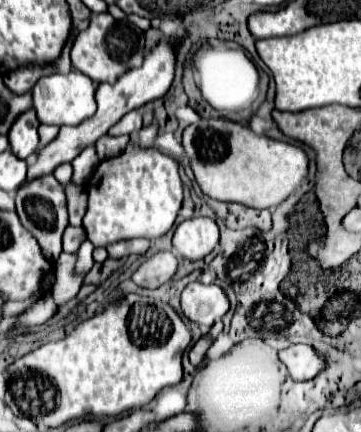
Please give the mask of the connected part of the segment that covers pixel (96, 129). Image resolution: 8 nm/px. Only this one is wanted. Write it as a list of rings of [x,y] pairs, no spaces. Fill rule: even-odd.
[[[160,41],[144,59],[144,65],[140,69],[130,69],[128,73],[124,73],[114,85],[102,83],[96,89],[96,103],[98,103],[98,111],[82,121],[76,127],[60,127],[60,133],[56,135],[54,141],[50,141],[46,147],[38,149],[32,163],[28,165],[28,177],[26,181],[32,181],[36,177],[44,177],[48,173],[52,173],[58,165],[62,163],[70,163],[82,149],[86,149],[88,145],[94,145],[102,135],[108,133],[108,129],[118,123],[126,113],[130,113],[136,107],[142,107],[150,101],[156,101],[160,97],[166,95],[166,91],[172,85],[174,79],[174,47],[170,41]]]

